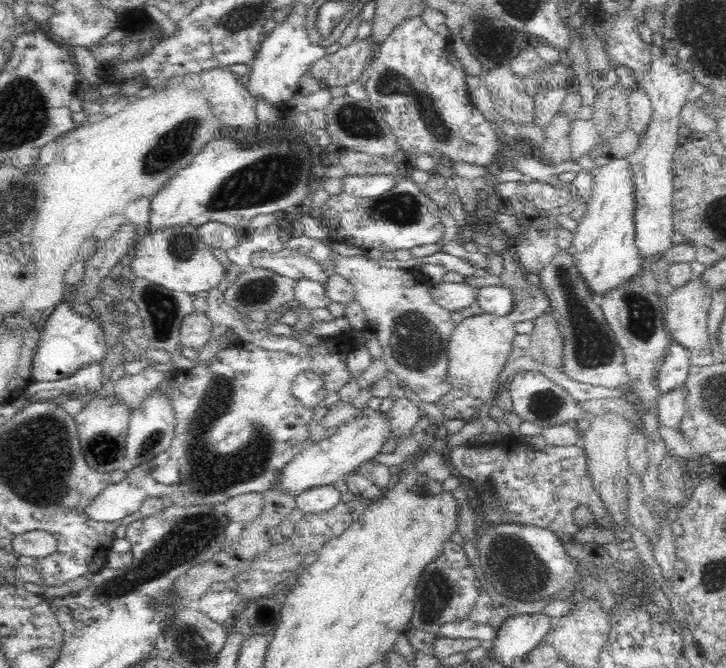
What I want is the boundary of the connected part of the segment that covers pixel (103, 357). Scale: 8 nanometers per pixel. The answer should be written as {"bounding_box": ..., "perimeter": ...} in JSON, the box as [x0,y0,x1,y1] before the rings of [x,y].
{"bounding_box":[31,297,109,383],"perimeter":[[[69,297],[58,304],[42,328],[32,359],[31,377],[38,383],[55,382],[72,376],[77,370],[91,362],[106,364],[109,358],[105,336],[99,318],[91,320],[71,308]]]}

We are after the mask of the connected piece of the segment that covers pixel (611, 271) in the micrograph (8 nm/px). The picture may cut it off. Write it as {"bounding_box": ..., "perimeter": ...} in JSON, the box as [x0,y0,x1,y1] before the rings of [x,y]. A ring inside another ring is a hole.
{"bounding_box":[569,158,643,298],"perimeter":[[[622,158],[622,162],[610,160],[598,167],[587,211],[577,224],[569,249],[578,275],[588,285],[590,293],[598,298],[627,284],[641,270],[643,260],[636,247],[634,213],[635,186],[629,162]]]}

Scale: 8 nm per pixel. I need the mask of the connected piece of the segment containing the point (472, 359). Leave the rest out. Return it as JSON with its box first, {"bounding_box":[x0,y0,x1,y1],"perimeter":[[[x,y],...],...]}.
{"bounding_box":[435,243,550,421],"perimeter":[[[510,243],[510,246],[502,252],[504,271],[500,278],[503,286],[509,289],[524,282],[524,296],[516,296],[514,309],[507,316],[496,317],[484,313],[478,317],[457,319],[457,328],[451,335],[447,350],[449,358],[447,379],[452,385],[452,390],[435,403],[445,419],[460,418],[468,421],[485,405],[484,402],[494,399],[500,372],[514,356],[513,341],[519,338],[515,331],[516,324],[534,321],[550,308],[545,292],[535,285],[528,284],[528,281],[522,278],[525,272],[522,264],[518,263],[515,243]]]}

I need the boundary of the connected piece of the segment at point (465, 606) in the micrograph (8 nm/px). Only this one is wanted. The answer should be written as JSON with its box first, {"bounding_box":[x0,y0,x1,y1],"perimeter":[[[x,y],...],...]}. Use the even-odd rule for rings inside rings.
{"bounding_box":[409,542,480,635],"perimeter":[[[446,542],[443,551],[425,566],[420,575],[415,608],[409,626],[436,635],[441,624],[467,619],[476,604],[480,588],[480,579],[476,575],[476,569],[470,565],[464,548],[456,542]]]}

